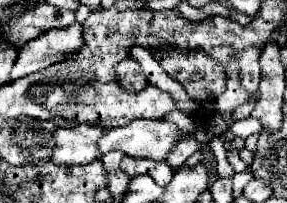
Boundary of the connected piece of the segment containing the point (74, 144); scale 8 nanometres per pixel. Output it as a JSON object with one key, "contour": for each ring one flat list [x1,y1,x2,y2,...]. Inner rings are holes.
{"contour":[[75,125,69,129,55,131,57,147,51,157,57,165,87,165,101,157,99,153,99,137,103,135,103,127,97,125]]}

